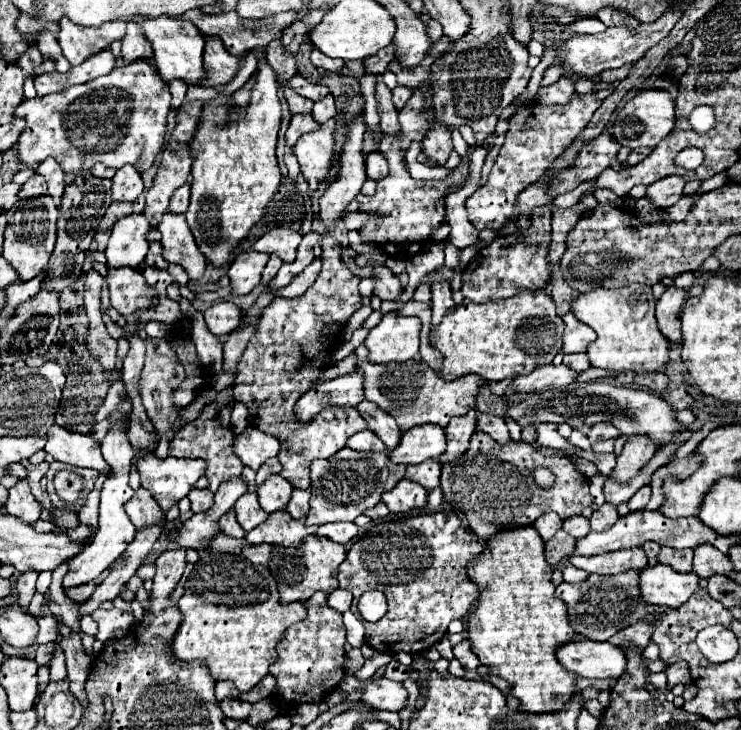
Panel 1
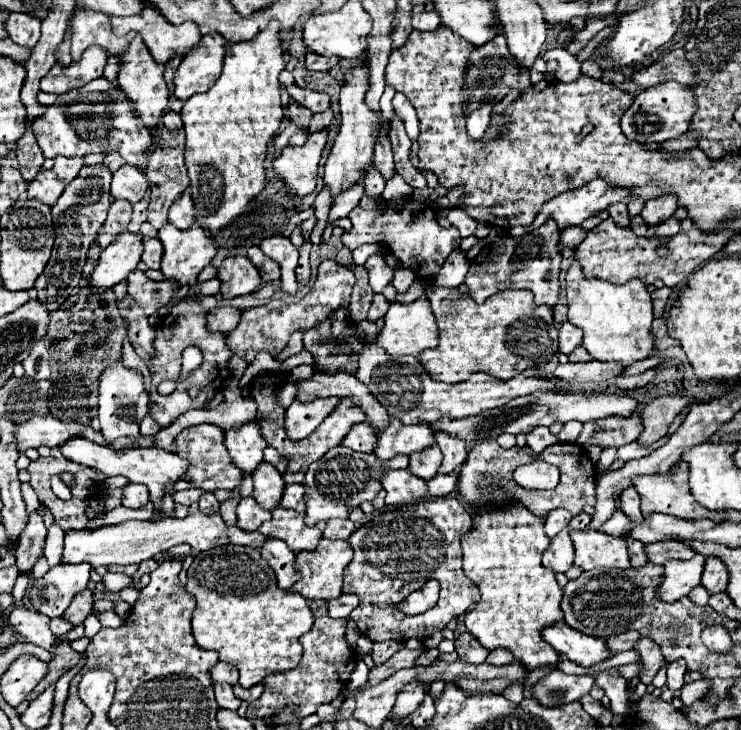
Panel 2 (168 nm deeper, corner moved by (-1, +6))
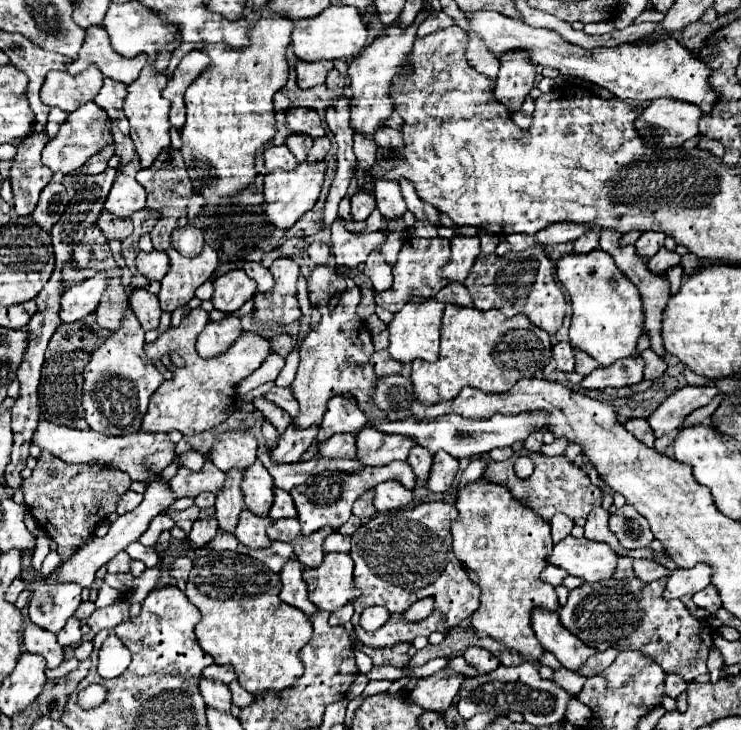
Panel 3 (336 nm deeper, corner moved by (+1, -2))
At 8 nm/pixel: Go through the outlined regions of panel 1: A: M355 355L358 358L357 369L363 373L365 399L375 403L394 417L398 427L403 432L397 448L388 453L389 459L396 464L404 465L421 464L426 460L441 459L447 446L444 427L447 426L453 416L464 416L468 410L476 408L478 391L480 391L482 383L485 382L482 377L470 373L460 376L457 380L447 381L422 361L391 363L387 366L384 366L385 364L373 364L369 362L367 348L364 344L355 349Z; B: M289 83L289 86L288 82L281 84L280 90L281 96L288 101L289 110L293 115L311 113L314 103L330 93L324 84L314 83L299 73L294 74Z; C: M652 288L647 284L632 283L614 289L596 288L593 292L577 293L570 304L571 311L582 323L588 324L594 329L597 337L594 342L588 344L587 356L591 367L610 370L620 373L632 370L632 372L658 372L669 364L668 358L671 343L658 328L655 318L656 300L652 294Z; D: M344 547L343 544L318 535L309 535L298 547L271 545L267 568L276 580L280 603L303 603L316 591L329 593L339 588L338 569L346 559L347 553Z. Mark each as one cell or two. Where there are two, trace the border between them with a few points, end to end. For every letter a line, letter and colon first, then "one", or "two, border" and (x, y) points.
A: two, border (443, 427), (436, 423), (420, 423), (403, 433)
B: two, border (289, 86), (300, 95), (304, 95), (314, 102)
C: one
D: one

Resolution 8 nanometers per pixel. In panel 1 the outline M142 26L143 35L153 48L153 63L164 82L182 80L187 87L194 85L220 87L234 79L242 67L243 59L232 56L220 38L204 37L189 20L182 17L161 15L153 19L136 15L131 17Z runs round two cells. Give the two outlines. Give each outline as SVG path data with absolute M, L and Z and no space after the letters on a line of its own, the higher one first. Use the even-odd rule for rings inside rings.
M136 15L131 19L142 26L143 35L150 41L153 48L153 63L164 82L169 83L177 79L182 80L187 87L201 85L201 82L206 79L203 62L205 37L195 24L182 17L167 15L157 16L153 19Z
M205 37L203 62L206 79L201 86L220 87L234 79L242 67L243 59L227 52L220 38Z

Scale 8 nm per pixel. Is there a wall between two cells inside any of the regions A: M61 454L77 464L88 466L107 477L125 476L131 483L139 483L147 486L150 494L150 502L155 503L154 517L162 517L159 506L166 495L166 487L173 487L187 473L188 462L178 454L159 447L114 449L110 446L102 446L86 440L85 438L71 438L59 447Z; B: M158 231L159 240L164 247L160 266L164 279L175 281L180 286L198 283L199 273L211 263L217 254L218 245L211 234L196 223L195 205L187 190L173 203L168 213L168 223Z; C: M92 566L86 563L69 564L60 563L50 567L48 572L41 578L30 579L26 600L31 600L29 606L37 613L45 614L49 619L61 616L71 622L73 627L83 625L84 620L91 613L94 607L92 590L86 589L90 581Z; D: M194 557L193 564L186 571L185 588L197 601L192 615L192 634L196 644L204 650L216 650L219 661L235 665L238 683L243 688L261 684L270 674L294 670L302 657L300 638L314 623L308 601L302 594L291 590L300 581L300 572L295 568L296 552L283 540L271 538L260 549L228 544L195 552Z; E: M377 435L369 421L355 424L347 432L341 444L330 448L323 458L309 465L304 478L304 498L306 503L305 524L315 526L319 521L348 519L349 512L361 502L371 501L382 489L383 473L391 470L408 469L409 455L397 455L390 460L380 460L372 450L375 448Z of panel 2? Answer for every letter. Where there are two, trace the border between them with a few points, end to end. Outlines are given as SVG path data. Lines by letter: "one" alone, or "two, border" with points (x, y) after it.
A: one
B: two, border (168, 223), (180, 229), (187, 229), (195, 223)
C: two, border (85, 589), (79, 591), (71, 599), (62, 616)
D: two, border (260, 549), (261, 556), (274, 571), (276, 585), (282, 589), (290, 590)
E: two, border (340, 445), (357, 451), (371, 453)

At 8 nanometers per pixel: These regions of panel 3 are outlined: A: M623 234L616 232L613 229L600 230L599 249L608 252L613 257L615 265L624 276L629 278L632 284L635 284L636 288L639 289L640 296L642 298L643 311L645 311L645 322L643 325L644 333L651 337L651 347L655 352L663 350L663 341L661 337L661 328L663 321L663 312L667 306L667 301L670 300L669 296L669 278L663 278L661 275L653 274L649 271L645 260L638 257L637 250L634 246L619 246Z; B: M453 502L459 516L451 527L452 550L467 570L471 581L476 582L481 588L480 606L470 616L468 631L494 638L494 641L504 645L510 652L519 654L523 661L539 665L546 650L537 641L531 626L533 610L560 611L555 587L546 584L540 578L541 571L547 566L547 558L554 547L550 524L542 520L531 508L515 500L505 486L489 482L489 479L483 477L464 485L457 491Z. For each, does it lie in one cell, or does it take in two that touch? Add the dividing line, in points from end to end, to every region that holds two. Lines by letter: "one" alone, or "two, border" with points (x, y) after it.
A: one
B: one

